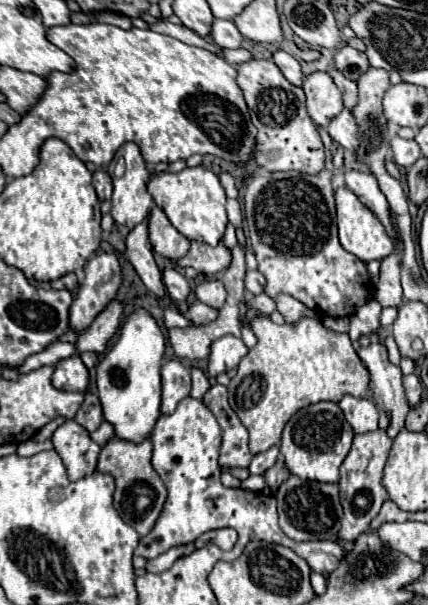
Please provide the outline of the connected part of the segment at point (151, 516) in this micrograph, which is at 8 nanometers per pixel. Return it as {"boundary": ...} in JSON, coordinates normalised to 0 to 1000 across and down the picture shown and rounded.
{"boundary":[[[264,724],[250,737],[236,740],[227,777],[259,783],[269,790],[264,826],[269,826],[269,843],[278,846],[287,863],[315,873],[325,886],[343,886],[362,869],[371,850],[381,846],[390,826],[390,807],[353,770],[353,727],[334,727],[329,734],[306,734]]]}

